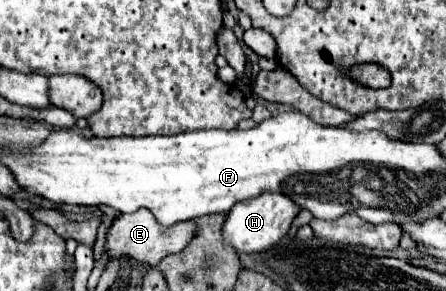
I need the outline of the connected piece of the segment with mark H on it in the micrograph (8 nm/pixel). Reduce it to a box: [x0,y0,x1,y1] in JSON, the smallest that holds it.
[222,194,300,254]

